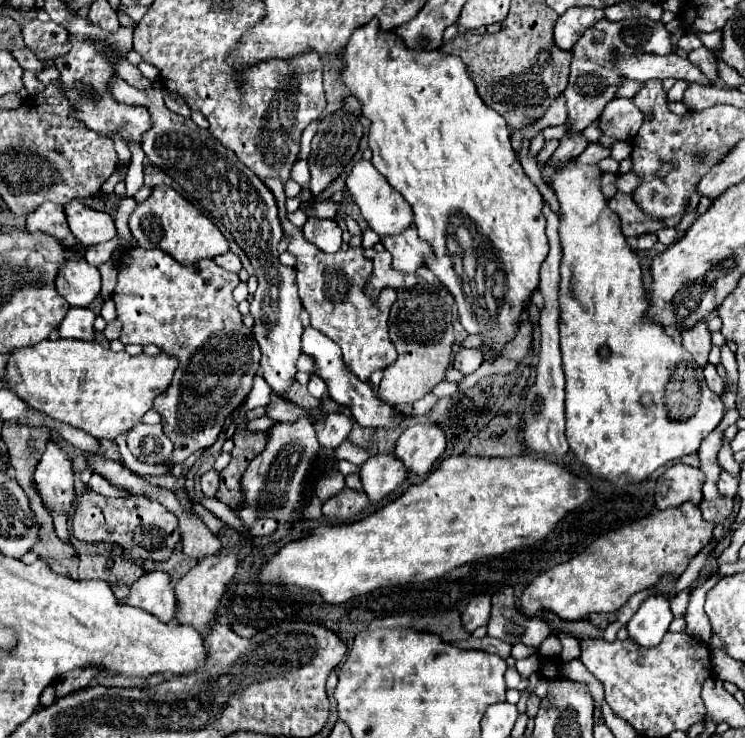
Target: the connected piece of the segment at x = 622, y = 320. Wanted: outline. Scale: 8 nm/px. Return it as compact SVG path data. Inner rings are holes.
M571 159L565 163L555 165L557 173L549 179L549 187L553 189L553 193L557 195L559 201L559 241L561 241L561 267L559 267L559 339L561 339L561 355L563 355L563 373L565 373L565 415L567 415L567 441L571 451L575 453L575 457L583 463L589 465L591 473L595 477L605 477L609 481L613 481L615 485L625 485L625 483L639 483L643 481L647 475L651 475L653 471L657 471L659 467L677 461L685 455L693 455L699 451L701 441L717 429L717 425L721 423L723 415L725 415L725 407L721 397L713 395L713 391L709 391L705 377L703 377L703 369L697 367L695 359L689 355L689 351L685 351L685 347L681 343L675 341L673 335L669 335L661 323L655 323L651 317L647 317L647 309L649 309L649 299L643 287L643 273L641 273L641 265L637 255L631 251L631 247L627 245L623 233L621 233L621 219L615 211L609 209L605 195L601 193L601 175L603 171L597 165L585 165L579 163L579 159Z

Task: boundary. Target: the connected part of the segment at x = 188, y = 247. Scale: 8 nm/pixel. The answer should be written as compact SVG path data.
M167 185L155 187L151 197L137 205L129 217L129 229L141 249L161 249L181 265L193 265L201 259L213 259L229 251L223 233L195 205Z

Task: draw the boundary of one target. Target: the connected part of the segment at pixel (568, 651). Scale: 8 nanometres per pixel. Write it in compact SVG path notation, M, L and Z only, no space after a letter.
M553 631L559 639L561 639L561 645L563 645L563 651L561 655L565 653L563 661L571 661L571 659L577 659L579 657L579 641L575 637L569 637L567 633L561 633L561 631Z

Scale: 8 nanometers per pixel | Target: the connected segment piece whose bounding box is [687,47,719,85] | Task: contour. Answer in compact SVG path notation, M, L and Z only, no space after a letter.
M699 47L699 49L691 51L691 53L687 55L687 59L689 59L691 63L695 63L701 71L705 71L707 79L711 79L711 81L713 81L713 85L719 85L719 77L717 77L717 63L715 63L715 57L709 53L709 49L707 49L707 47Z

